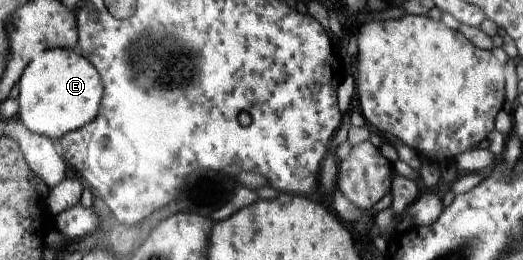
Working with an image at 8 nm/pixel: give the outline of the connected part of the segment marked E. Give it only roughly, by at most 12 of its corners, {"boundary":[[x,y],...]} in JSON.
{"boundary":[[46,51],[18,83],[17,119],[53,141],[99,115],[103,79]]}

